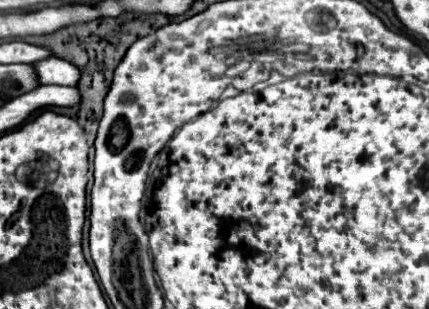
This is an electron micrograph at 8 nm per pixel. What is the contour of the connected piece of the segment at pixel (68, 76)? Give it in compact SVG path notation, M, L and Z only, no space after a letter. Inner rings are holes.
M41 59L33 63L35 75L39 75L39 85L69 85L75 87L79 81L79 69L65 59Z

